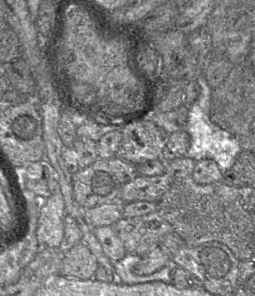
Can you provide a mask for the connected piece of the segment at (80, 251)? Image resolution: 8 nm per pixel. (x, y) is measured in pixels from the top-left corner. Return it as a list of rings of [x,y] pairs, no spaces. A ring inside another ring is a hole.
[[[79,242],[65,250],[60,275],[87,280],[94,277],[98,262],[87,246]]]

